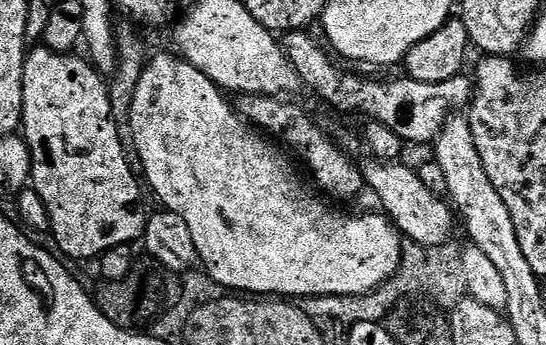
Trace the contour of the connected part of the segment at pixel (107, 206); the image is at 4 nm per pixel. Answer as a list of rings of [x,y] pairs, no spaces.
[[[36,46],[24,57],[22,136],[32,155],[30,188],[46,202],[52,223],[50,231],[68,260],[95,261],[106,250],[132,244],[144,234],[146,211],[140,205],[142,184],[130,174],[118,138],[117,120],[112,116],[109,89],[105,77],[87,59],[79,60],[76,54],[64,55],[45,46]]]

